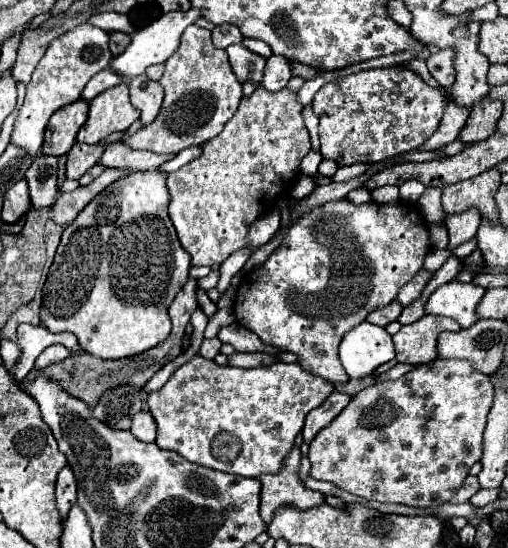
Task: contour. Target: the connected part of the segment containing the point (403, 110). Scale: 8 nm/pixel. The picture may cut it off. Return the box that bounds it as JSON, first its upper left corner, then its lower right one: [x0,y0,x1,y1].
[311,65,445,167]

